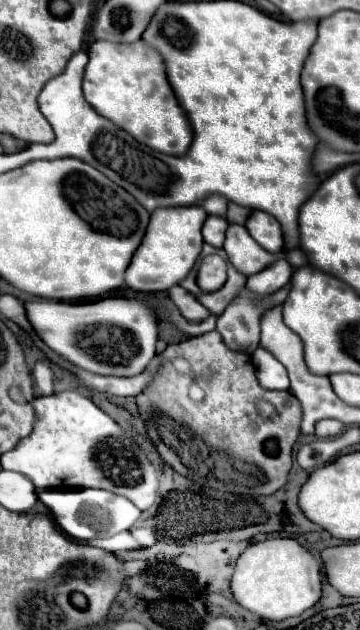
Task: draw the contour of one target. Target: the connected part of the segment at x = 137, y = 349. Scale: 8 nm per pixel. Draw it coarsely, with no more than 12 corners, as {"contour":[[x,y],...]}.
{"contour":[[137,297],[25,303],[37,335],[77,367],[139,375],[159,315]]}

